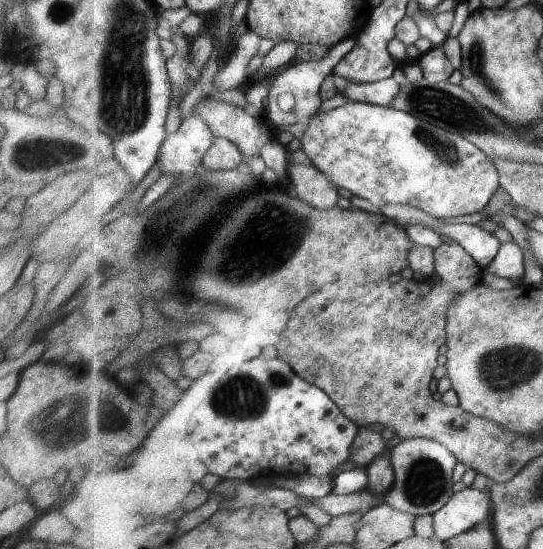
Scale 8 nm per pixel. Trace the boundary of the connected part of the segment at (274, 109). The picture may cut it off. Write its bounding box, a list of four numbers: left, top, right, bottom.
[264,36,359,126]

